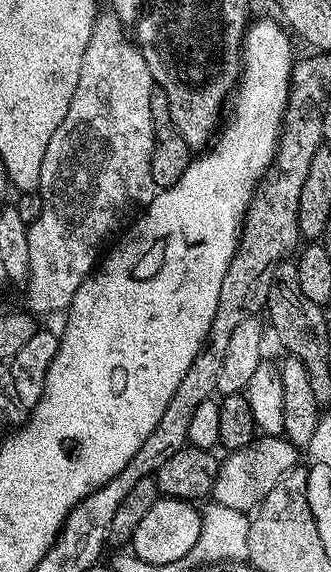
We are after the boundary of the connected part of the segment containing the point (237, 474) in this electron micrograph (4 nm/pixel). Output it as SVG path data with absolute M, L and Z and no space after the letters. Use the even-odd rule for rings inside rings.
M262 434L252 444L253 460L249 460L245 453L233 453L229 460L220 464L217 480L211 492L212 498L219 504L230 509L249 513L260 505L267 493L275 489L275 485L291 468L298 466L298 448L294 447L288 439L280 435Z

